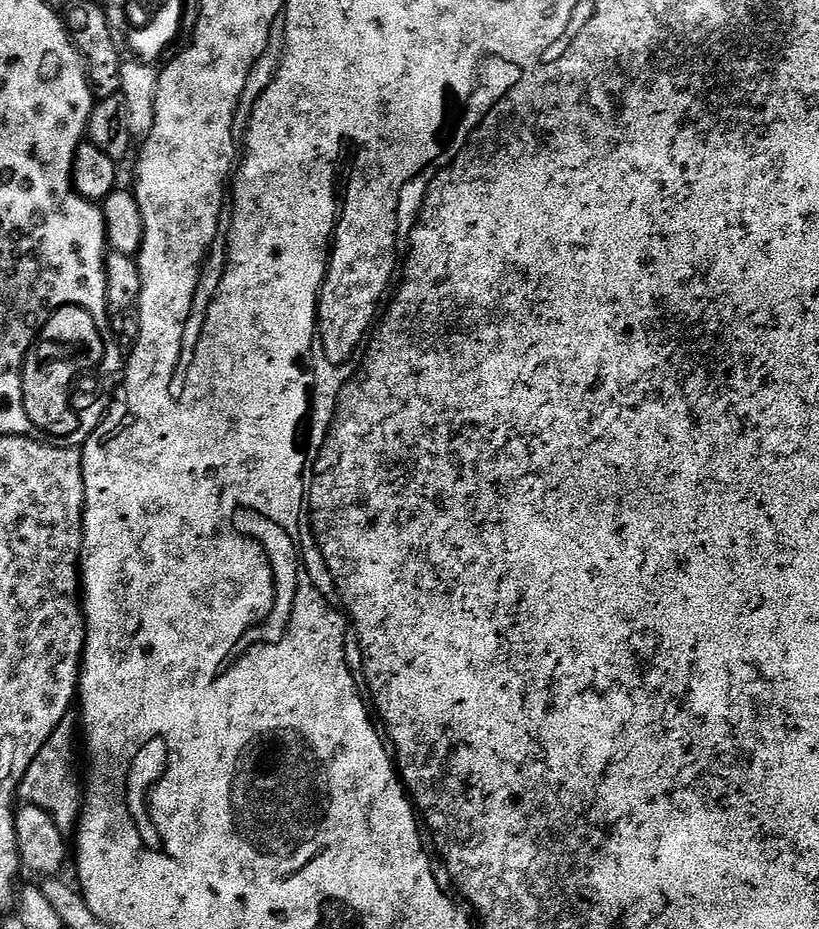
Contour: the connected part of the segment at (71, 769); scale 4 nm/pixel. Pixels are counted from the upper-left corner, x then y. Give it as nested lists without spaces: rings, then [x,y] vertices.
[[[69,714],[58,722],[54,734],[38,750],[34,762],[30,762],[30,770],[20,783],[19,799],[24,804],[33,804],[46,810],[50,818],[65,834],[72,834],[77,831],[80,823],[80,814],[84,811],[84,790],[82,783],[82,764],[76,761],[76,744],[78,748],[78,720],[75,715]]]

